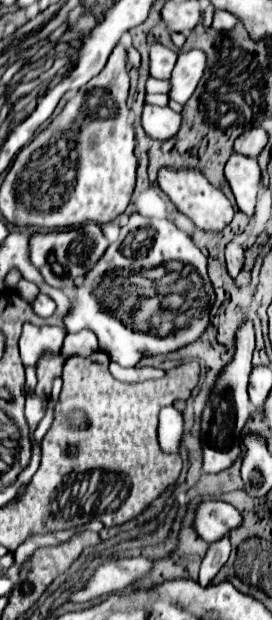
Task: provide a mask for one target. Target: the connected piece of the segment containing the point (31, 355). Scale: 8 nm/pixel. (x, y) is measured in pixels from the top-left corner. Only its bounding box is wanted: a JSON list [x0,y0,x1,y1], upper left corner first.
[20,324,62,368]

